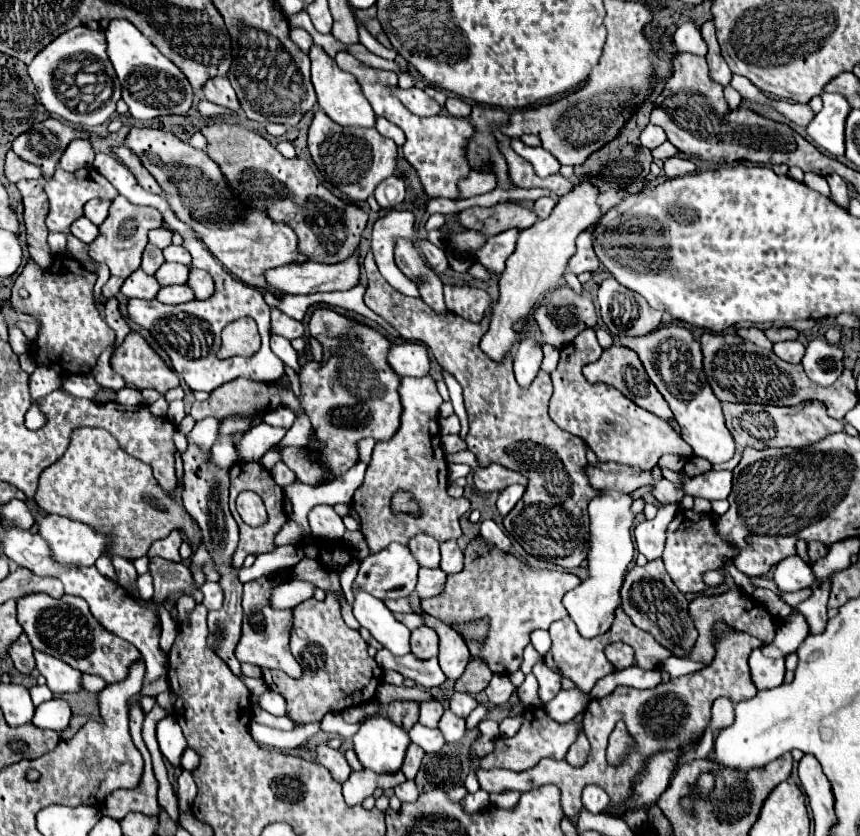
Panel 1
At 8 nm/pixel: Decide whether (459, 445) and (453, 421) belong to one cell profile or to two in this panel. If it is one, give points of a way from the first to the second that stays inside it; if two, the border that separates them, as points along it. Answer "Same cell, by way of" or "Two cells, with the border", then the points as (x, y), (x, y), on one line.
Two cells, with the border (442, 435), (459, 434)

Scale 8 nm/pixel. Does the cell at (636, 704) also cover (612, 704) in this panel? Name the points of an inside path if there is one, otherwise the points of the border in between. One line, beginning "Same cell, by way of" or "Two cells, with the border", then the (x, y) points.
Same cell, by way of (624, 700)

